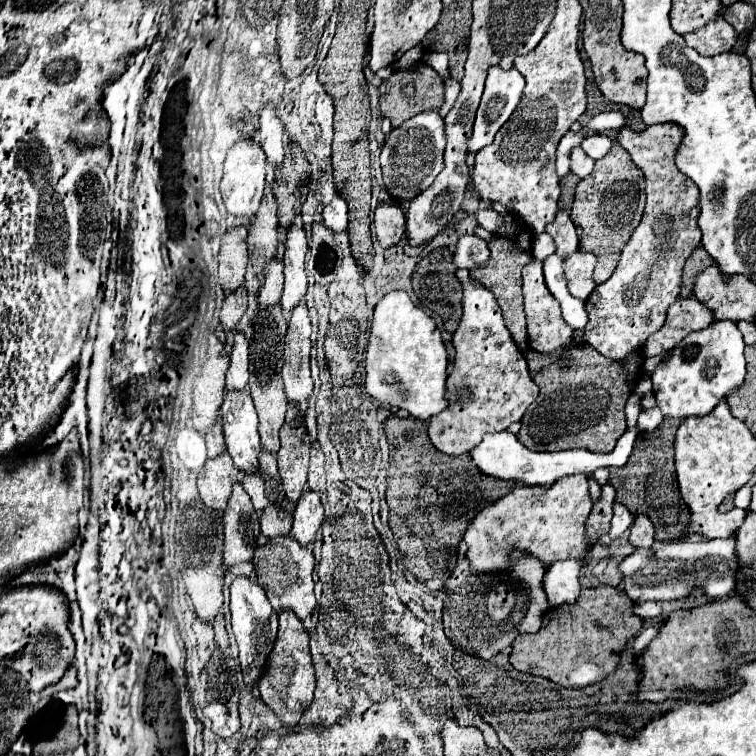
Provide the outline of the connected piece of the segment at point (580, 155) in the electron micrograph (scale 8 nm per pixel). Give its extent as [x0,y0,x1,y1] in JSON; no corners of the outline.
[571,147,593,177]

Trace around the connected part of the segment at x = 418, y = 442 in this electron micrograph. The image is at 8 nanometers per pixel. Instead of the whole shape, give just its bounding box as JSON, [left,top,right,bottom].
[383,415,517,591]

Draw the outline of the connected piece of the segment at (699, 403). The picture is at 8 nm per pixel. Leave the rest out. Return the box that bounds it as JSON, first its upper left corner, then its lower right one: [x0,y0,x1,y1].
[639,321,745,431]

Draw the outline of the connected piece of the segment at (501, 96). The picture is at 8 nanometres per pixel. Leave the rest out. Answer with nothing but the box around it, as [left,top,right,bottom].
[469,65,525,153]

